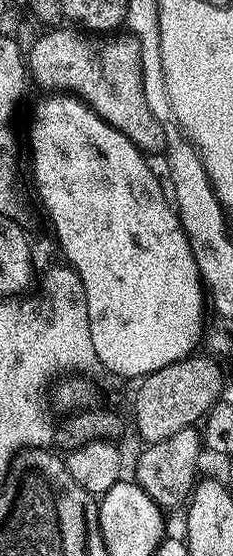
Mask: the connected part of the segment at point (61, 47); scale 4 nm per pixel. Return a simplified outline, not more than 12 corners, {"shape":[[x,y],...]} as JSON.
{"shape":[[49,29],[27,71],[146,156],[166,150],[132,33]]}

